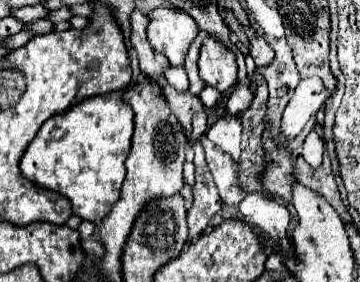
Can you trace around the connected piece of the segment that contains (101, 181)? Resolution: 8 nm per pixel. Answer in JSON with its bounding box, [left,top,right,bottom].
[19,89,133,223]

